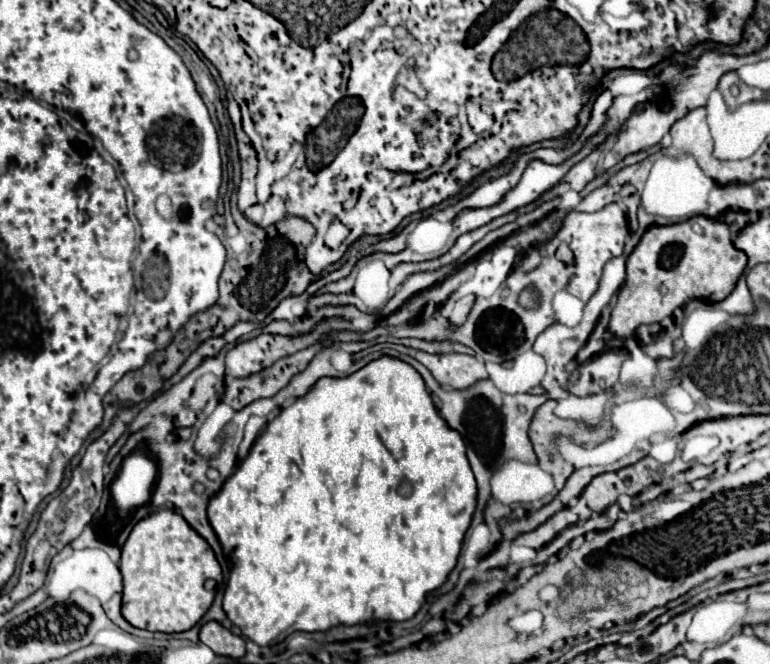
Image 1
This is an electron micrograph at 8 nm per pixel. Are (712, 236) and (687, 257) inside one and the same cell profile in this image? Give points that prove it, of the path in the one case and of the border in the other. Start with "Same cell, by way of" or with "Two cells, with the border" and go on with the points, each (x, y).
Same cell, by way of (699, 246)

